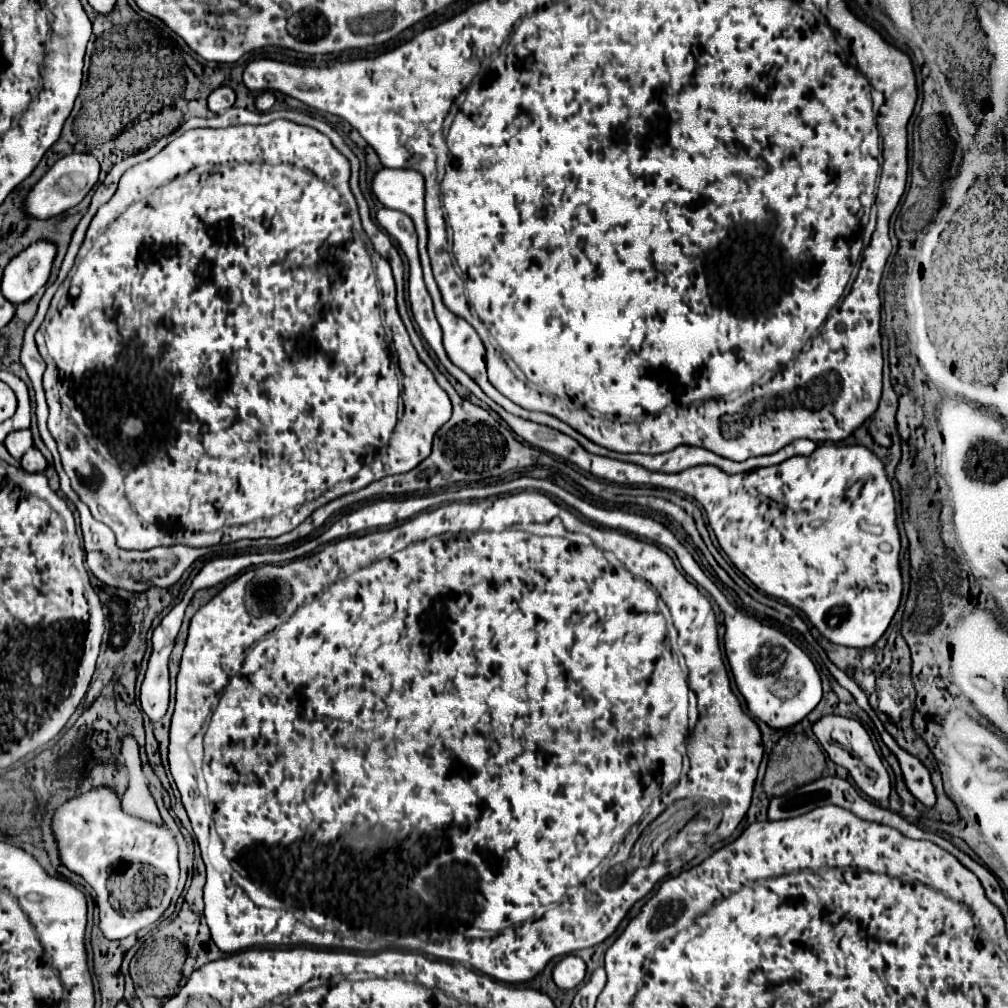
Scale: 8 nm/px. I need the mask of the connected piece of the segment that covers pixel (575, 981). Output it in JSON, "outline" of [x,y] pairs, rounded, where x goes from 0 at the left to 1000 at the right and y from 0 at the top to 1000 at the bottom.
{"outline":[[[563,947],[550,959],[548,971],[556,981],[563,983],[575,977],[579,973],[579,967],[581,967],[581,955],[571,947]]]}

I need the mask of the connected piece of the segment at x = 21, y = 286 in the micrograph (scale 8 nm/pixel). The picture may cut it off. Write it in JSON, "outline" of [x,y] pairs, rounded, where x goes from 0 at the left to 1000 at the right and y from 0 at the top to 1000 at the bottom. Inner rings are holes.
{"outline":[[[38,239],[14,255],[4,267],[2,293],[12,301],[26,301],[46,283],[54,261],[56,245],[48,239]]]}

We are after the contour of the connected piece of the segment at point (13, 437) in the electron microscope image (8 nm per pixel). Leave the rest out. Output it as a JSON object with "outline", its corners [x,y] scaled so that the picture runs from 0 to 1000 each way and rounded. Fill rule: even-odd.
{"outline":[[[24,426],[24,428],[16,428],[16,430],[10,430],[4,438],[8,449],[14,453],[14,455],[22,455],[22,451],[32,443],[32,430],[30,426]]]}

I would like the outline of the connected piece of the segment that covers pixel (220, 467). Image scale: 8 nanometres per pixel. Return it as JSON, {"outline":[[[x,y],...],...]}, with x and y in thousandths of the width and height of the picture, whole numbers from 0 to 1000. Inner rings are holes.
{"outline":[[[270,120],[266,124],[236,124],[236,126],[226,126],[226,128],[190,128],[190,130],[185,130],[181,136],[173,138],[167,146],[163,146],[151,158],[129,166],[121,174],[117,189],[113,191],[113,195],[103,205],[97,207],[95,215],[91,217],[91,221],[85,229],[85,237],[80,243],[70,267],[75,267],[75,271],[73,271],[71,279],[67,279],[68,272],[59,285],[51,298],[45,317],[41,322],[41,324],[45,324],[48,321],[45,342],[48,348],[48,357],[52,357],[56,369],[44,368],[44,390],[46,390],[46,400],[48,400],[48,426],[52,430],[52,434],[56,436],[56,439],[58,439],[58,447],[60,447],[60,453],[62,453],[63,467],[69,473],[69,481],[75,487],[75,491],[79,493],[79,497],[87,501],[91,513],[95,517],[101,517],[103,521],[107,521],[113,527],[119,545],[145,547],[145,545],[151,545],[151,543],[167,543],[167,541],[177,541],[177,539],[188,541],[188,543],[208,543],[208,541],[230,539],[230,537],[236,537],[236,535],[276,533],[276,531],[282,531],[282,529],[294,525],[306,511],[310,511],[310,507],[323,501],[325,497],[329,497],[333,493],[339,493],[343,489],[357,487],[365,479],[375,477],[379,473],[393,471],[393,469],[405,469],[411,463],[415,463],[427,451],[429,434],[446,416],[448,402],[446,402],[446,396],[444,396],[442,388],[431,378],[429,370],[425,370],[425,364],[413,354],[413,346],[409,344],[407,334],[403,330],[403,324],[401,324],[401,320],[399,320],[399,316],[393,309],[393,297],[391,297],[393,295],[393,285],[391,285],[389,267],[371,249],[368,239],[359,227],[355,204],[351,199],[351,195],[349,195],[347,186],[345,186],[345,178],[347,178],[347,164],[345,164],[343,156],[339,156],[329,146],[329,142],[323,134],[319,134],[317,130],[313,130],[310,126],[302,126],[302,124],[296,124],[296,122],[290,122],[290,120]],[[66,292],[67,299],[65,299],[65,303],[60,307],[60,311],[56,314],[53,314],[58,309],[61,294]],[[202,366],[208,370],[208,376],[212,374],[210,366],[212,366],[212,370],[218,370],[218,376],[220,376],[220,372],[224,372],[226,376],[222,376],[222,380],[218,378],[216,382],[202,384],[200,382],[202,372],[204,372]],[[397,398],[401,402],[401,412],[395,416],[395,400]]]}

